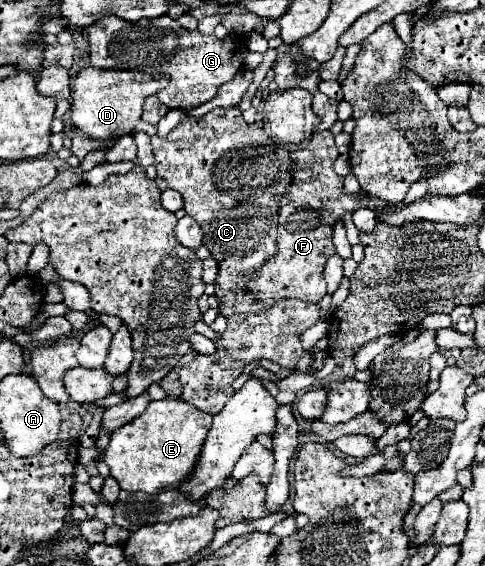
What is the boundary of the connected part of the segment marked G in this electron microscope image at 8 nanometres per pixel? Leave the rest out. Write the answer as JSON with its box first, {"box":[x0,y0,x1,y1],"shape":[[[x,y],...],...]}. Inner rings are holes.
{"box":[88,16,246,108],"shape":[[[110,16],[94,22],[88,28],[88,42],[90,42],[90,64],[94,68],[112,68],[112,70],[138,70],[138,72],[162,72],[164,76],[170,78],[170,84],[154,94],[162,104],[168,108],[196,108],[208,100],[212,100],[222,84],[234,78],[234,74],[242,68],[244,56],[246,56],[246,46],[242,38],[232,38],[228,36],[226,40],[212,36],[202,36],[200,32],[188,32],[182,26],[178,26],[176,20],[170,16],[160,16],[160,18],[142,18],[138,22],[126,22],[122,18]]]}

